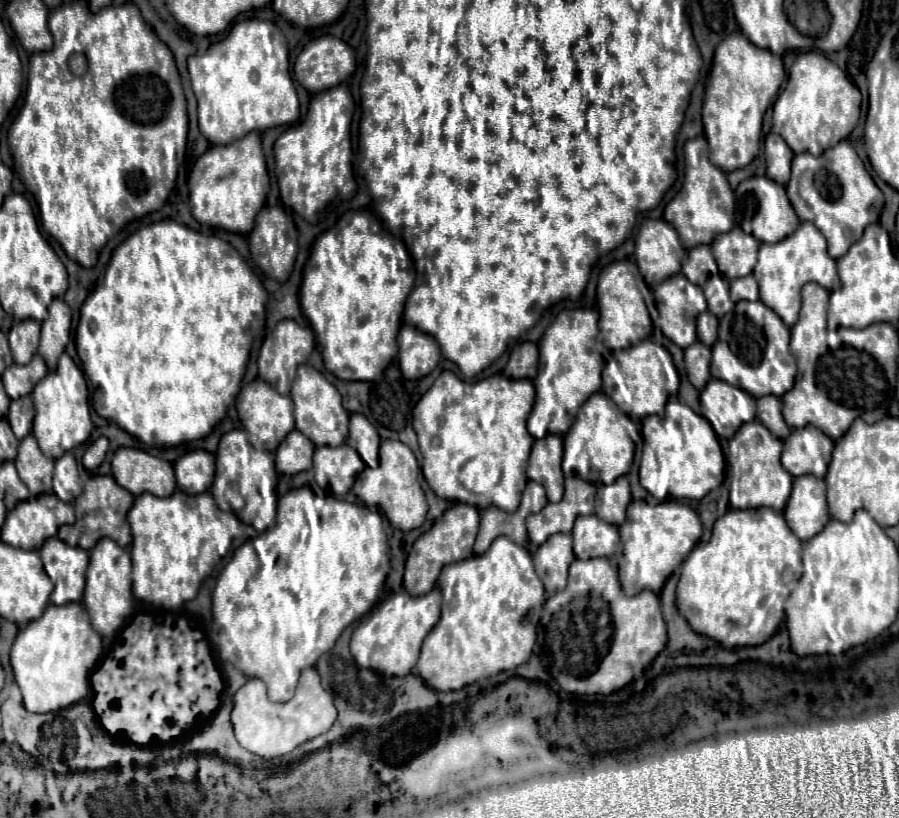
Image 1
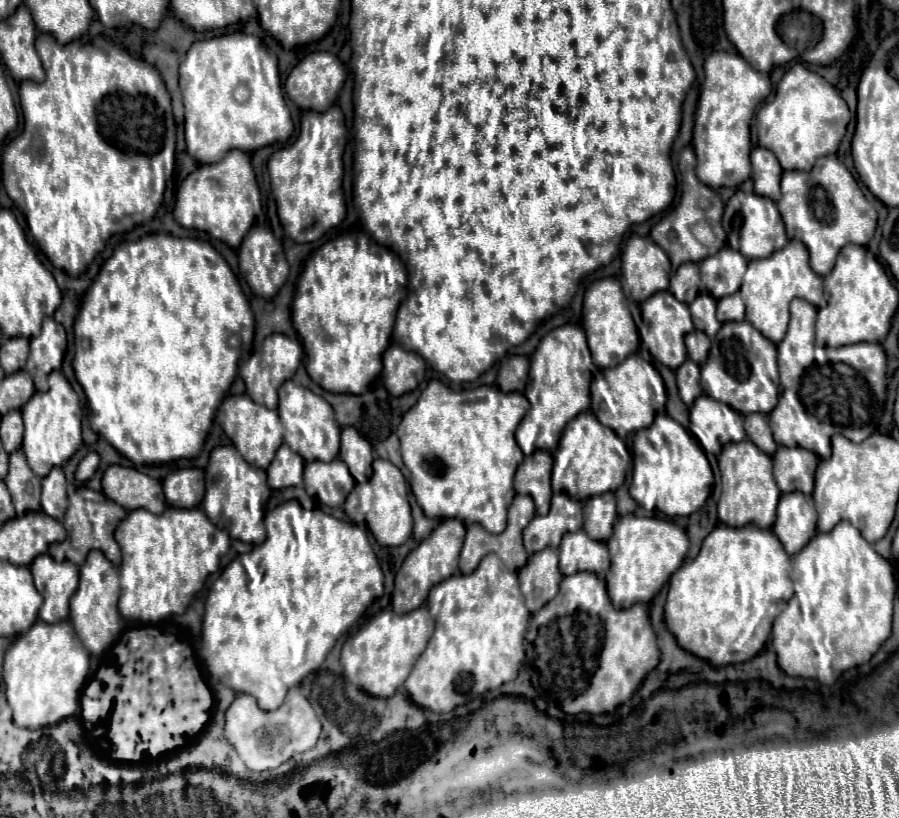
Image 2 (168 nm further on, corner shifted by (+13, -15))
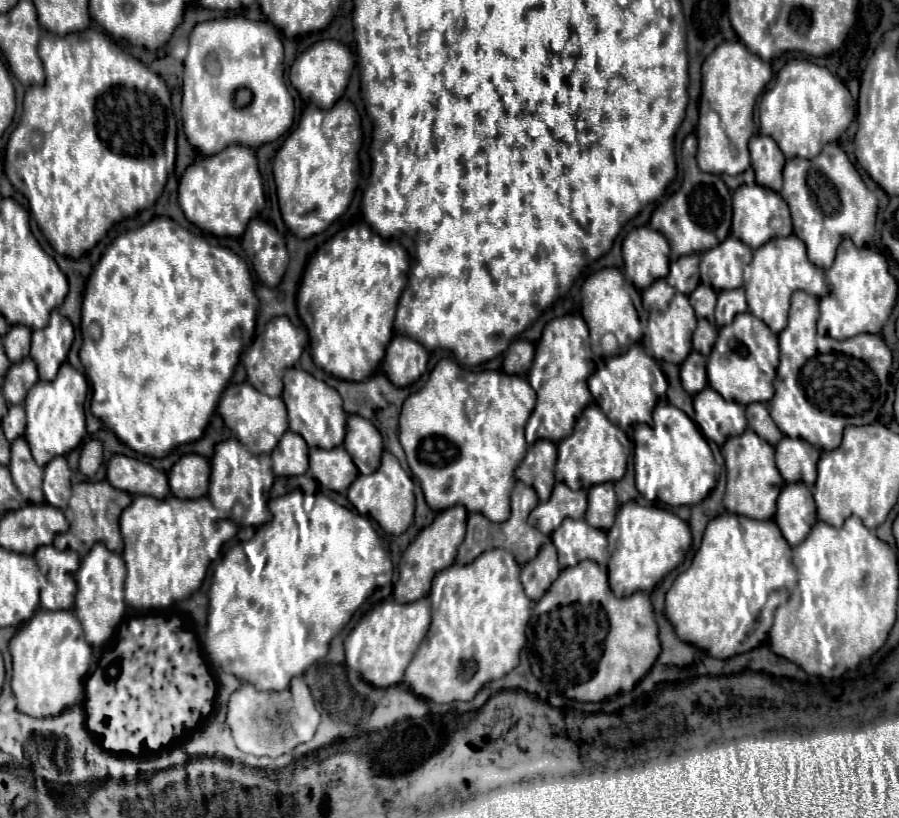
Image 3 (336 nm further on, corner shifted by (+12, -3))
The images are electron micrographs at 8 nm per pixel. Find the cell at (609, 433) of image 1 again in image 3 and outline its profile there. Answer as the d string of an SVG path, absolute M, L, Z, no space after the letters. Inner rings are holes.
M589 404L589 408L585 408L585 412L581 414L581 420L577 420L573 434L561 440L557 444L557 450L557 482L565 482L573 490L587 490L595 484L621 480L627 468L627 460L633 452L633 444L622 429L607 420L607 416L601 412L597 404ZM573 464L579 468L579 484L573 484Z

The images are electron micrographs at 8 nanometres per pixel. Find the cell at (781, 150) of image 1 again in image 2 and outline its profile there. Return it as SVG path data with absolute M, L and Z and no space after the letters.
M754 148L750 154L750 162L752 162L754 192L778 202L782 166L778 164L776 156L772 152L768 152L766 148Z

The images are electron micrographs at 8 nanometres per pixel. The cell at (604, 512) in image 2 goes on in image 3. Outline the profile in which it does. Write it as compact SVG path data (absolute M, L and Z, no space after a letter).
M613 482L593 486L588 491L587 504L585 520L593 528L609 530L613 526L613 518L615 518L615 510L617 510L617 498L613 492Z

